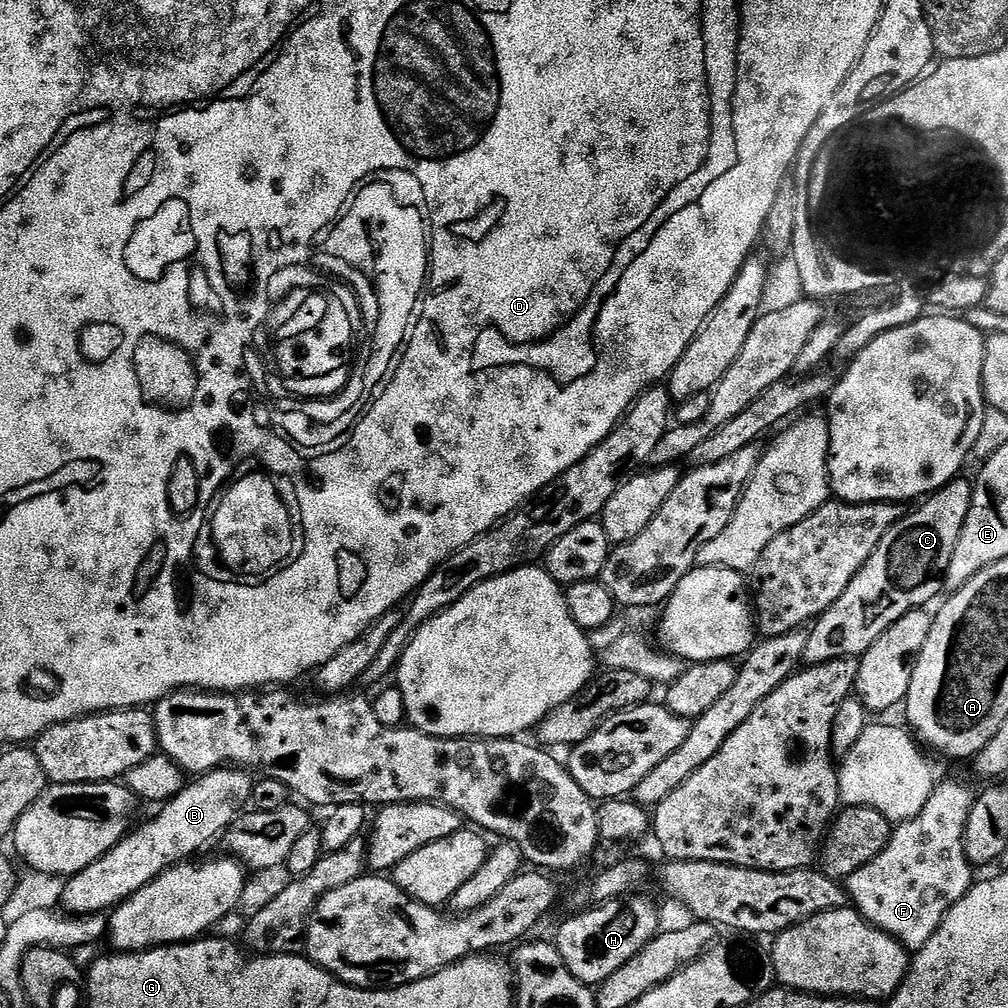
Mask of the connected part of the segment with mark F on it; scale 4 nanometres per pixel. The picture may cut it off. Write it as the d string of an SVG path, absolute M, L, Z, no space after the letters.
M956 780L937 783L936 789L930 794L930 802L926 802L922 808L922 814L895 825L885 849L846 879L846 896L851 907L875 928L893 936L909 953L919 952L922 946L926 946L926 942L930 942L930 938L934 938L934 930L942 926L948 911L973 886L974 865L966 858L964 835L976 798L975 791L971 792L966 785Z

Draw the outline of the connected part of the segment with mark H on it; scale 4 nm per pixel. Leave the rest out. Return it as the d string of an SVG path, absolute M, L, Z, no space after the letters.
M617 898L599 906L589 907L581 916L572 916L556 932L554 943L558 954L578 982L599 986L630 958L634 958L661 931L660 916L648 900Z

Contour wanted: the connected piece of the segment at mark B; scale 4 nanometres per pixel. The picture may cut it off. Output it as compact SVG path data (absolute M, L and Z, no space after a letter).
M225 766L197 775L193 784L185 783L182 794L163 805L153 820L137 832L129 831L98 862L67 881L60 900L63 911L76 918L107 913L163 872L191 861L195 857L192 855L202 851L211 840L219 841L245 811L244 803L252 800L254 780L248 776L251 775L243 768Z

